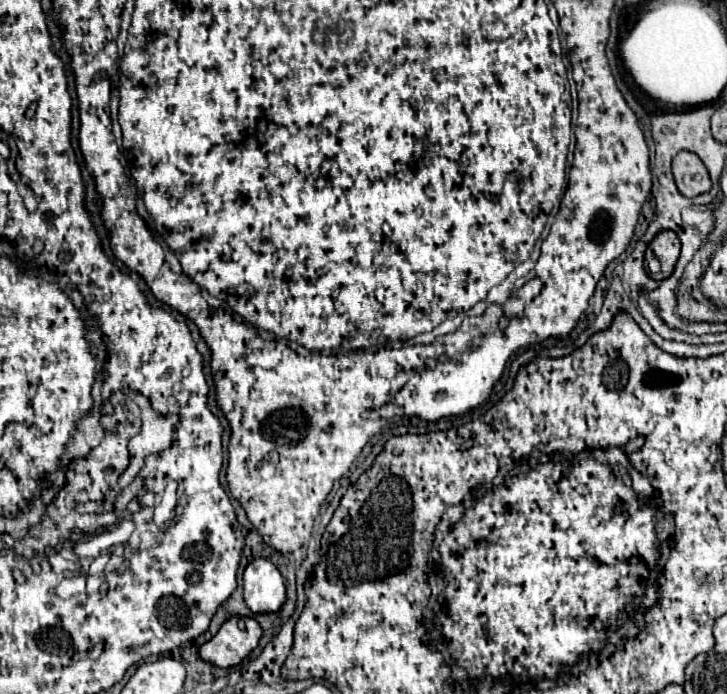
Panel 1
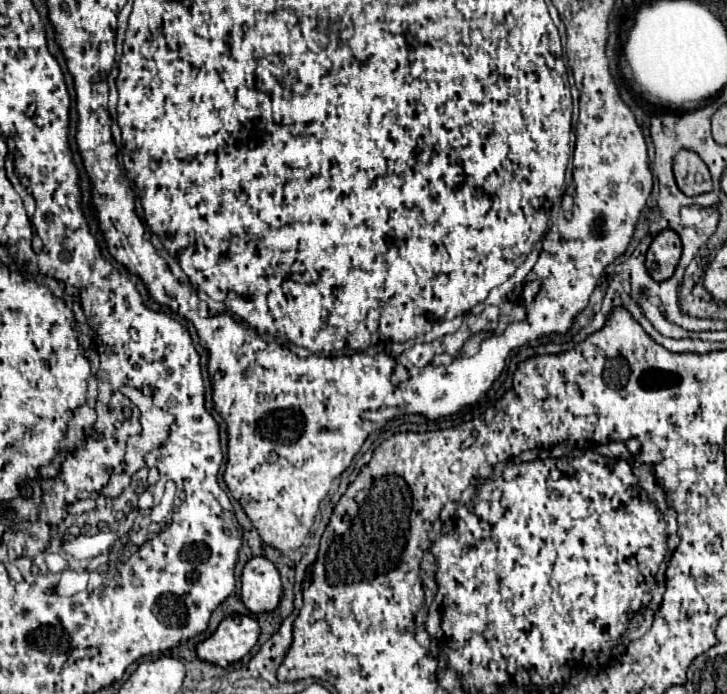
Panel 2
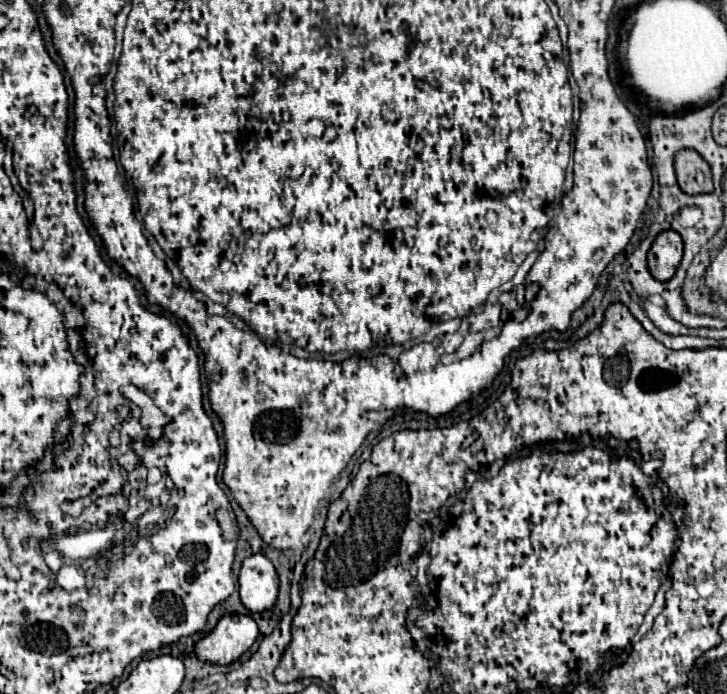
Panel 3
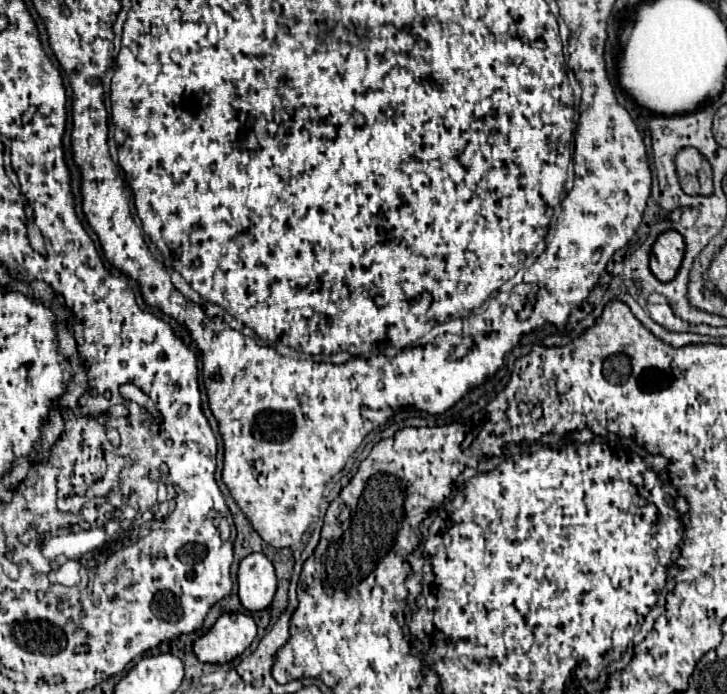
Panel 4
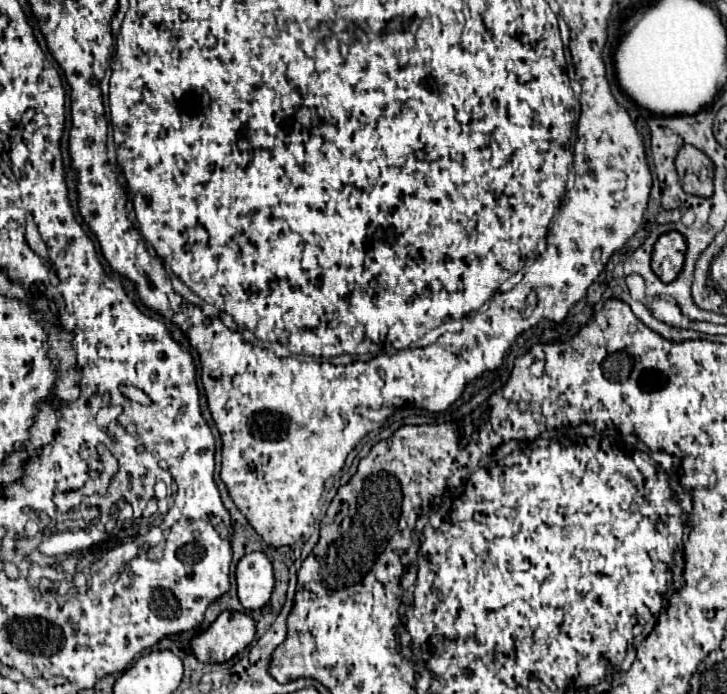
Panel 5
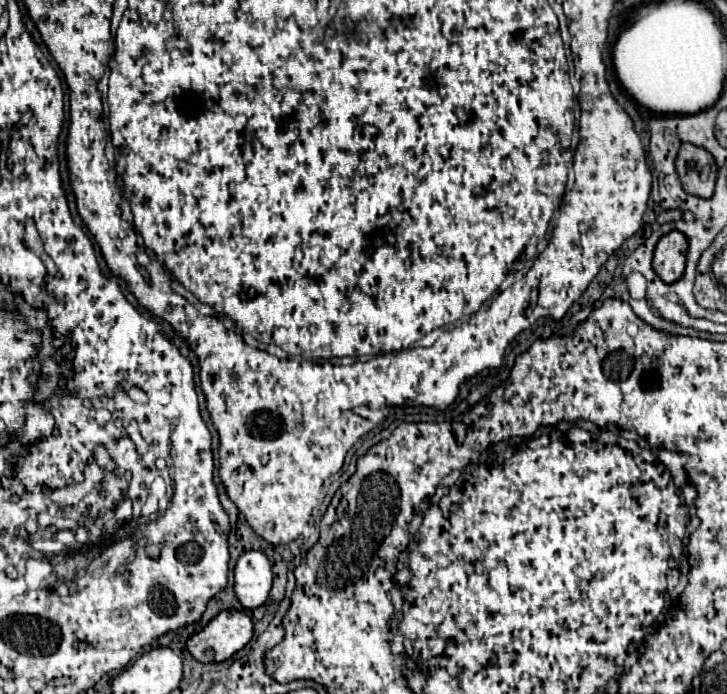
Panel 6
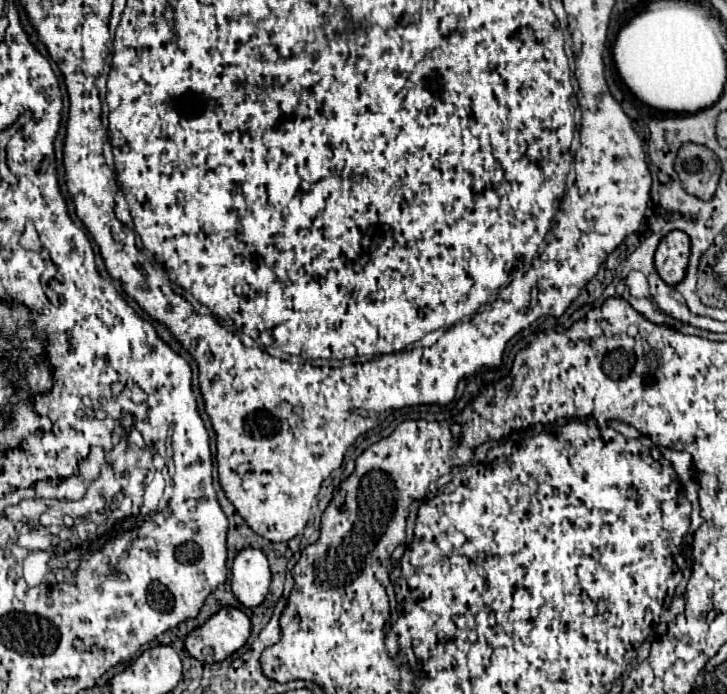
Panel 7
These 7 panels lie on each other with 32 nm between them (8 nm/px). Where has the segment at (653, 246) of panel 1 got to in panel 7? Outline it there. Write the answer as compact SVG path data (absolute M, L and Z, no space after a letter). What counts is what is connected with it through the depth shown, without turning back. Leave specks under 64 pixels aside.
M674 230L660 240L654 264L656 272L666 284L676 286L678 282L684 280L688 260L690 260L690 238L686 232Z

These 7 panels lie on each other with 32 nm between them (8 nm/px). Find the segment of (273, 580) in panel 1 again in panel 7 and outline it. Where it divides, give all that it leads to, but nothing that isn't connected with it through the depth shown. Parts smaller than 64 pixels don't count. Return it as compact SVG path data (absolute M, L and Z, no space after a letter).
M244 548L232 562L232 594L248 608L258 606L266 598L270 578L272 574L262 550Z

